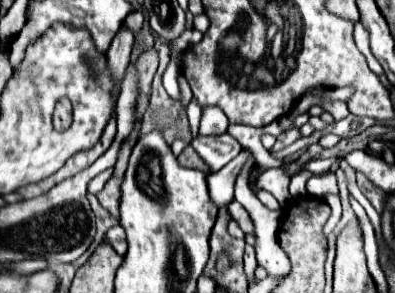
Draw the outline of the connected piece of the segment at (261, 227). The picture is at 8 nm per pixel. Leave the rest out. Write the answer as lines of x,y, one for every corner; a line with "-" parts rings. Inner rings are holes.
250,155
236,179
236,201
250,213
256,229
256,261
266,269
268,277
284,277
290,273
290,261
276,241
280,227
280,211
268,211
248,187
248,177
256,169
256,157

